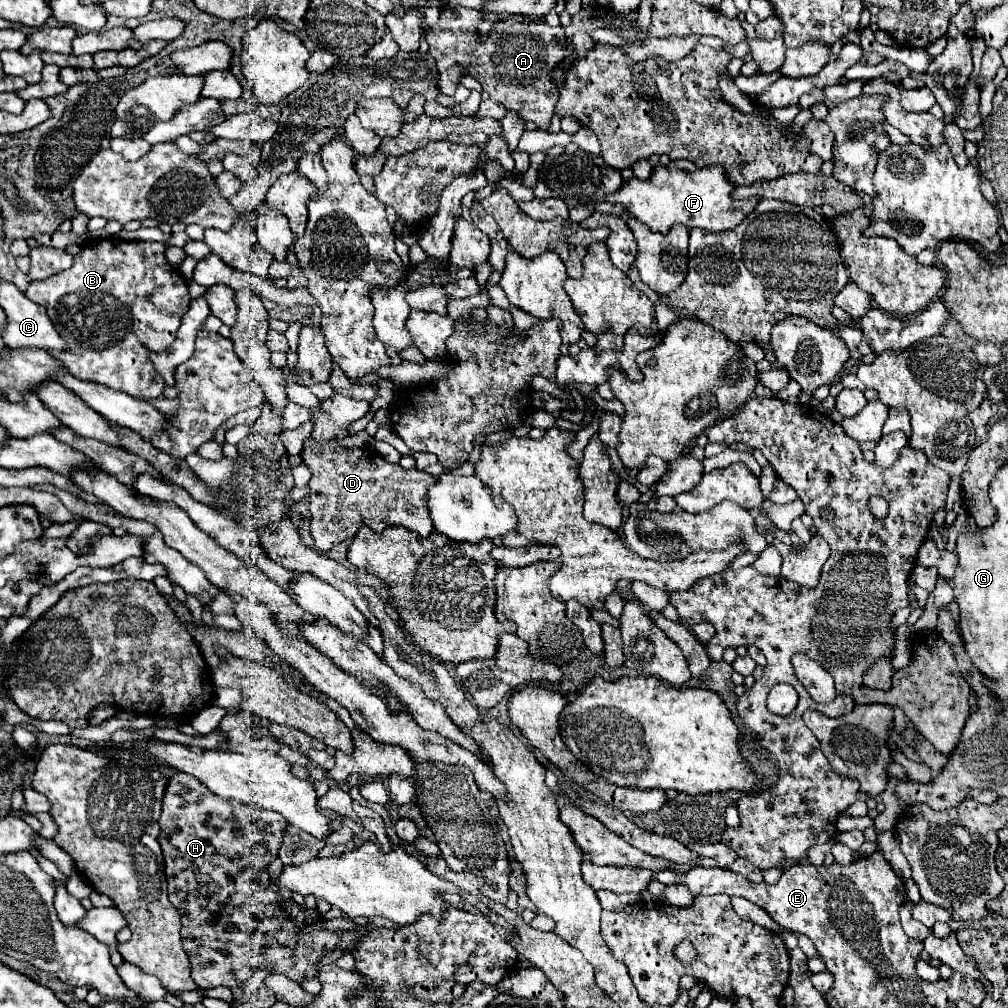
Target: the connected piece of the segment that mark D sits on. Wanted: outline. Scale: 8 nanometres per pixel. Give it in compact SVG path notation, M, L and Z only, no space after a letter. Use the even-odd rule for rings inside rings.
M309 436L303 442L301 460L311 470L309 510L313 516L311 536L317 550L327 552L339 542L351 542L363 526L377 534L389 524L405 526L423 538L433 532L427 512L427 490L435 484L435 476L417 468L405 470L399 464L391 464L371 446L347 448L335 438L319 442Z

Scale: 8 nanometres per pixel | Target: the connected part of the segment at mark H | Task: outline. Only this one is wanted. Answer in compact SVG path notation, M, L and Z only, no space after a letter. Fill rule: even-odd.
M177 772L169 780L159 818L159 844L165 858L169 902L181 912L181 942L191 962L191 976L199 988L243 986L261 966L267 966L273 974L283 974L293 982L303 982L319 976L317 962L337 946L339 930L321 926L319 914L309 908L301 910L299 904L285 902L277 892L261 890L257 884L257 874L277 858L283 826L287 826L287 822L281 814L219 798L191 774Z

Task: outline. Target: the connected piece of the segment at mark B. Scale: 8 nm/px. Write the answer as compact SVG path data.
M119 238L89 240L73 258L69 270L29 284L25 296L47 308L55 330L59 330L59 336L71 346L71 350L63 350L63 354L55 354L55 358L59 358L73 376L87 382L99 382L113 390L123 390L139 400L163 398L165 380L153 368L149 352L165 350L175 340L181 316L191 304L187 282L177 268L171 268L165 250L167 244L163 242L127 242Z

